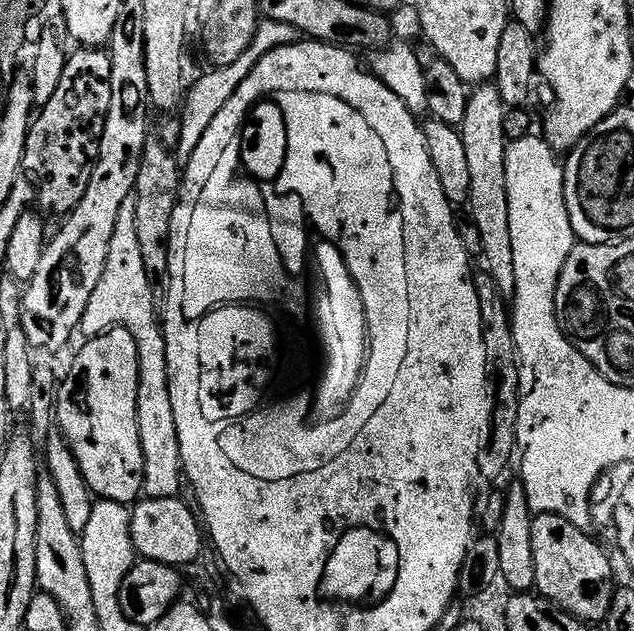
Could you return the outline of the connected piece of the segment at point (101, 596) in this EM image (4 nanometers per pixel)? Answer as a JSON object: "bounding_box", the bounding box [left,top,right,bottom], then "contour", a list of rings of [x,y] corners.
{"bounding_box":[78,501,138,608],"contour":[[[93,501],[90,520],[86,520],[84,533],[78,539],[93,604],[110,608],[119,606],[119,589],[127,573],[138,561],[136,547],[132,545],[132,515],[129,507],[122,502]]]}

